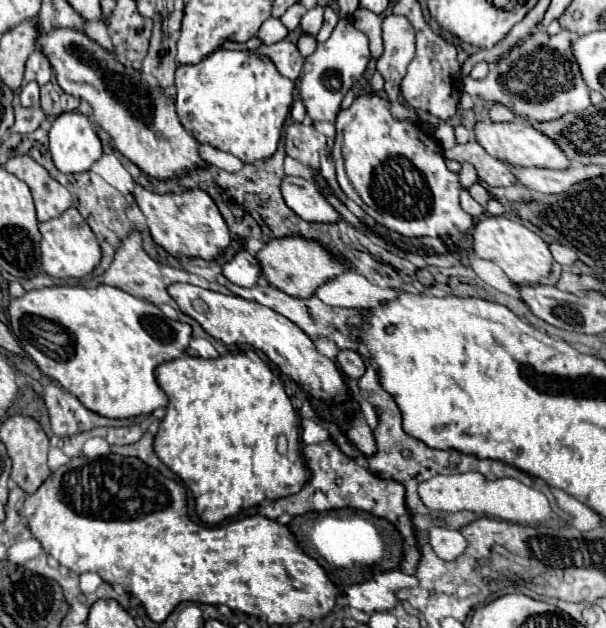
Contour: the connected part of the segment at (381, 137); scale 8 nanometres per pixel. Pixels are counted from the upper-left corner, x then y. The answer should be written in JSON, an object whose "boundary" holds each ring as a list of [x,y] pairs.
{"boundary":[[[361,95],[345,111],[339,111],[336,121],[336,138],[331,151],[339,186],[350,200],[365,201],[367,207],[383,217],[383,225],[399,235],[407,237],[439,237],[439,235],[463,235],[473,227],[473,217],[459,205],[461,183],[459,175],[445,165],[443,149],[435,137],[427,133],[413,119],[395,119],[391,115],[391,103],[379,95]]]}

